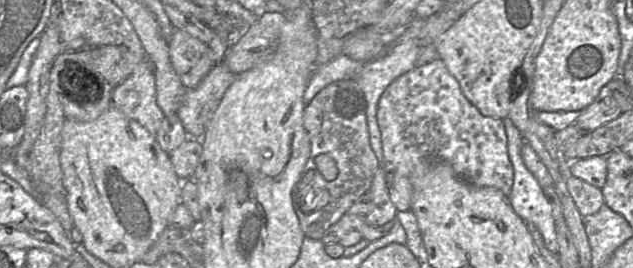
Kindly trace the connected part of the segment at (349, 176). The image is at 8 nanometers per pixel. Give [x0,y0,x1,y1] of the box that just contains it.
[294,79,379,240]

